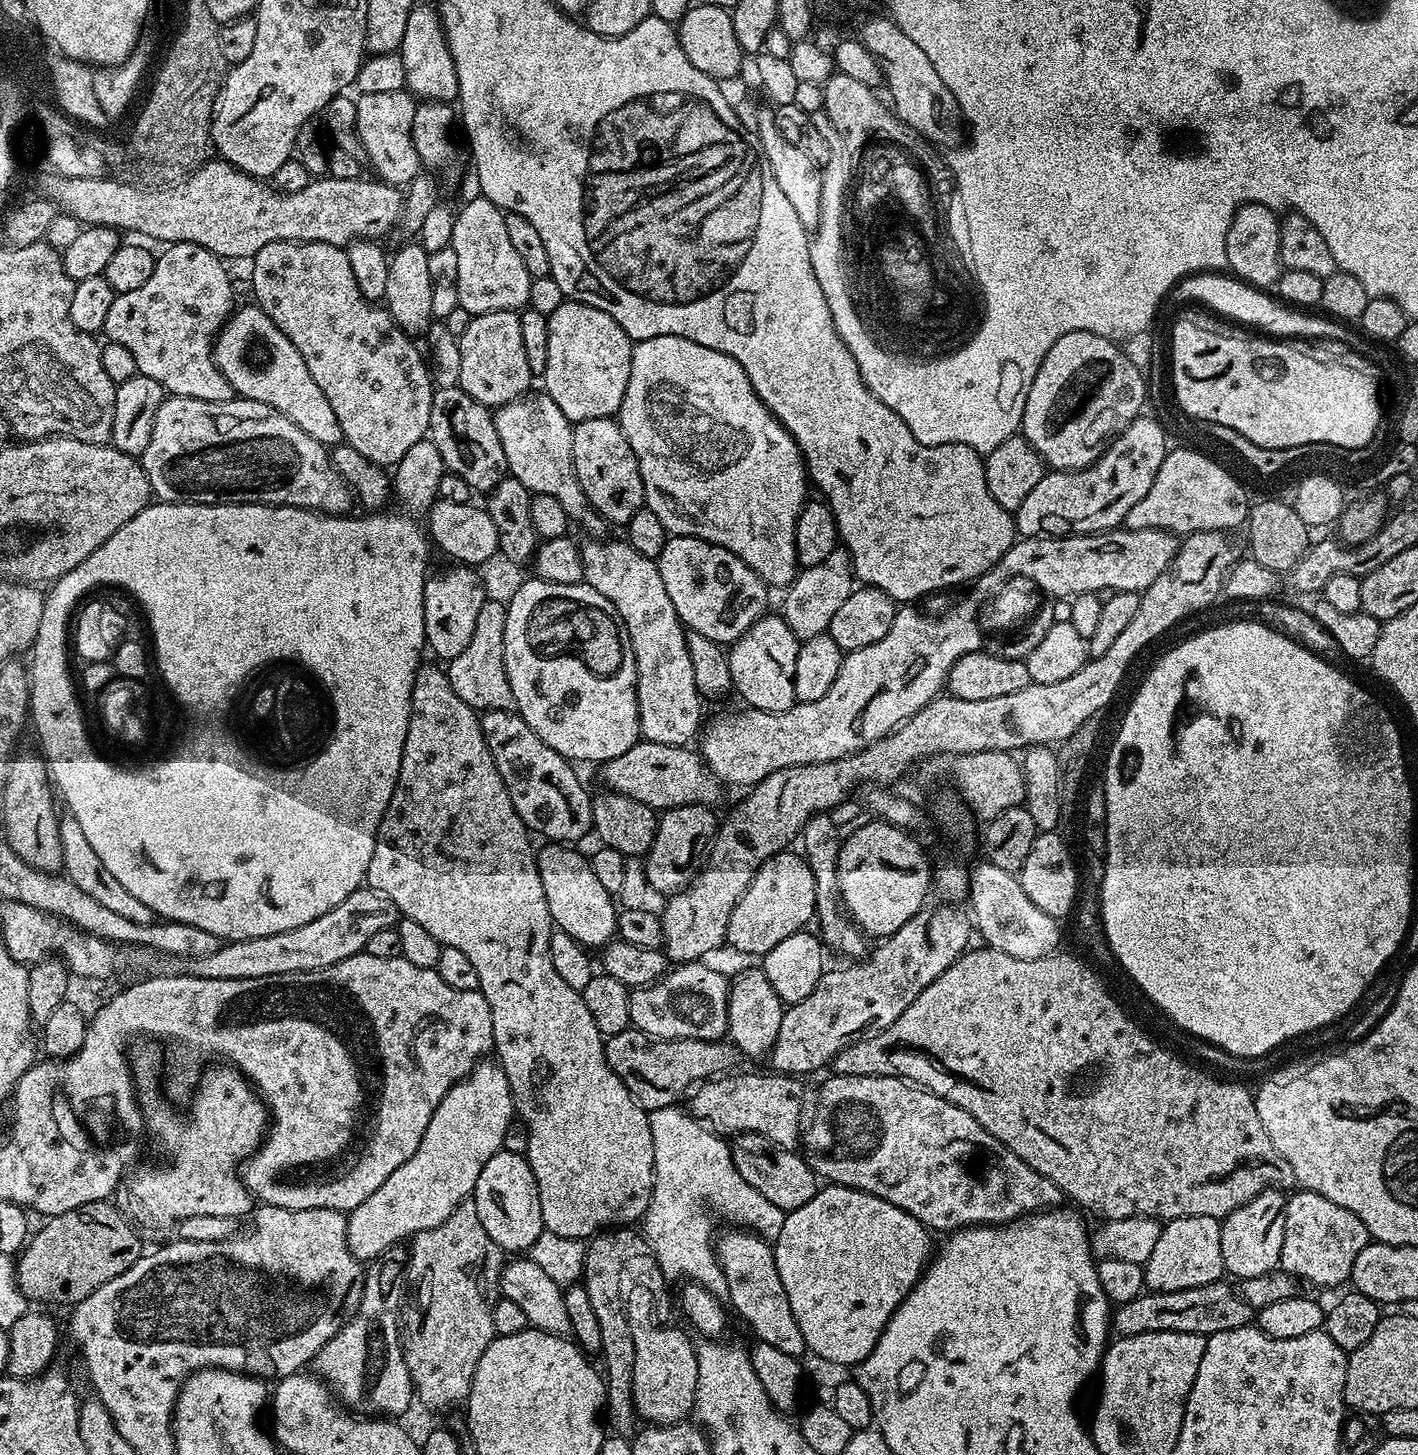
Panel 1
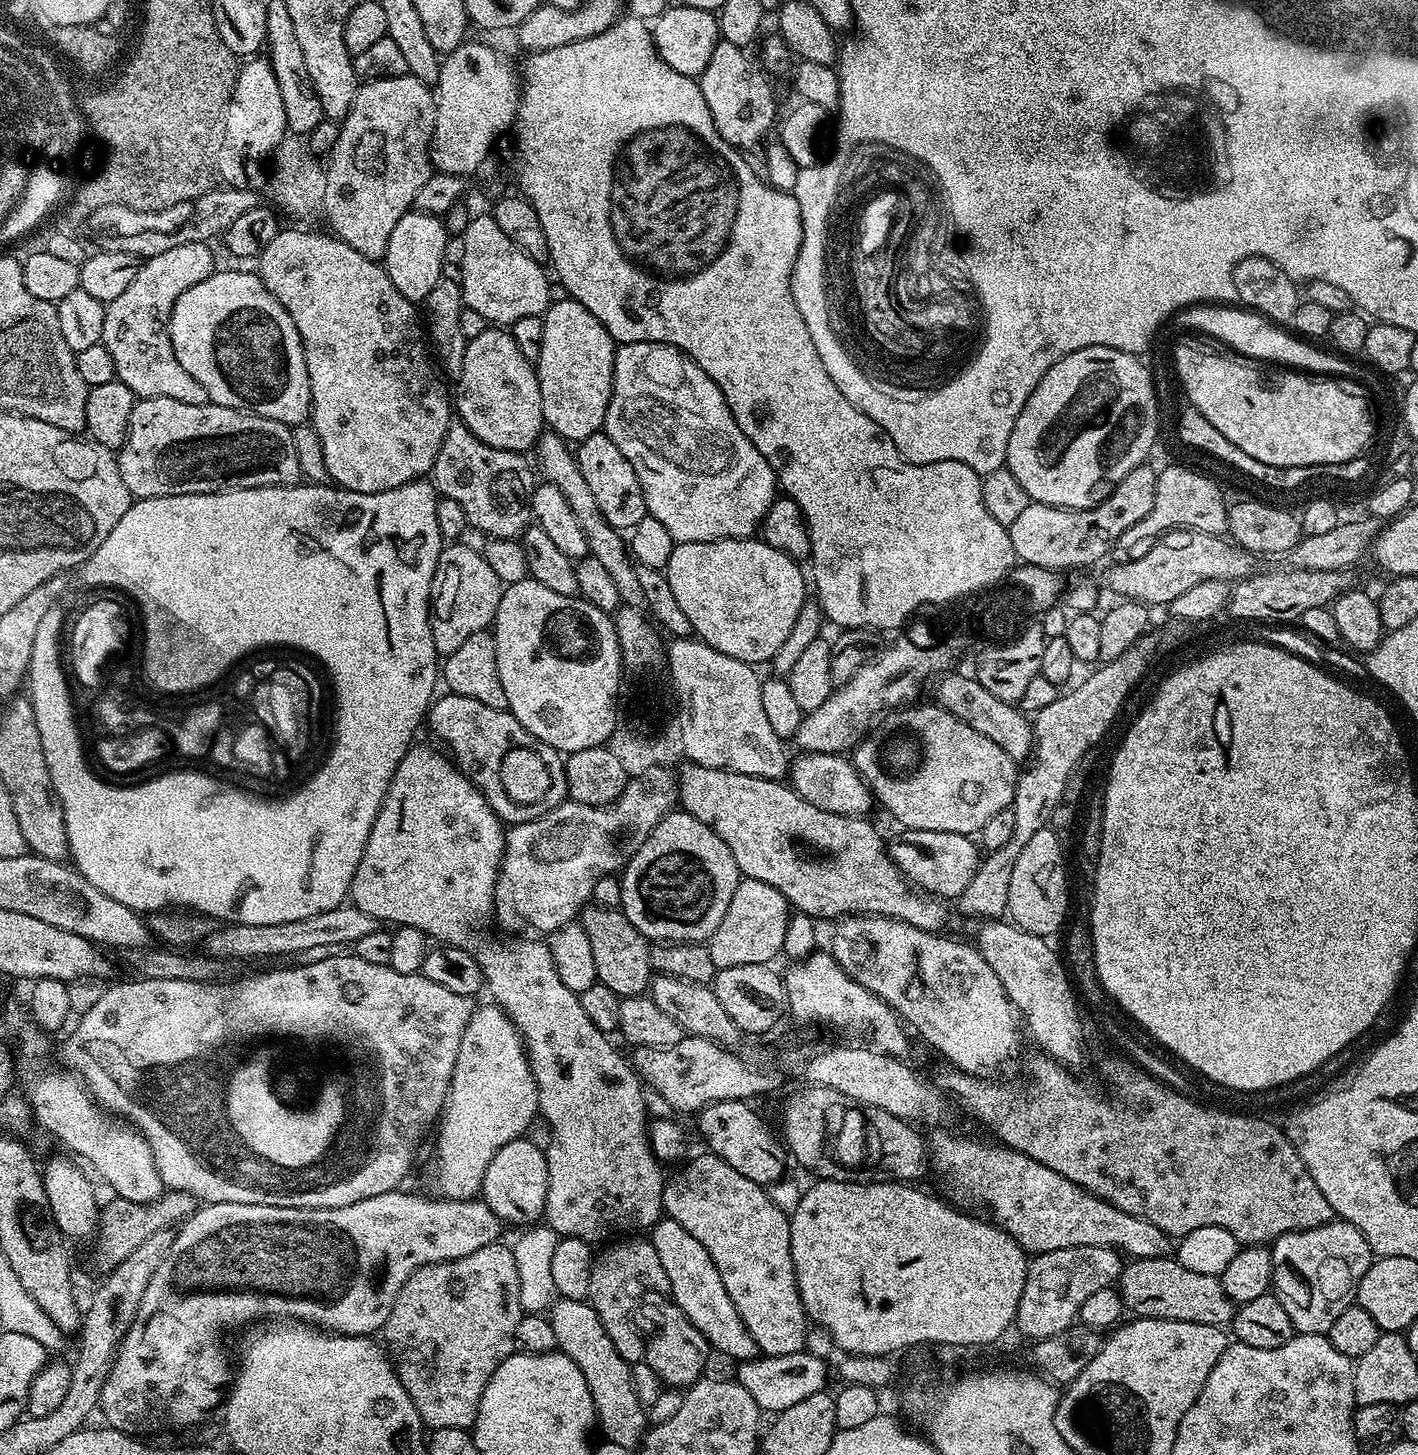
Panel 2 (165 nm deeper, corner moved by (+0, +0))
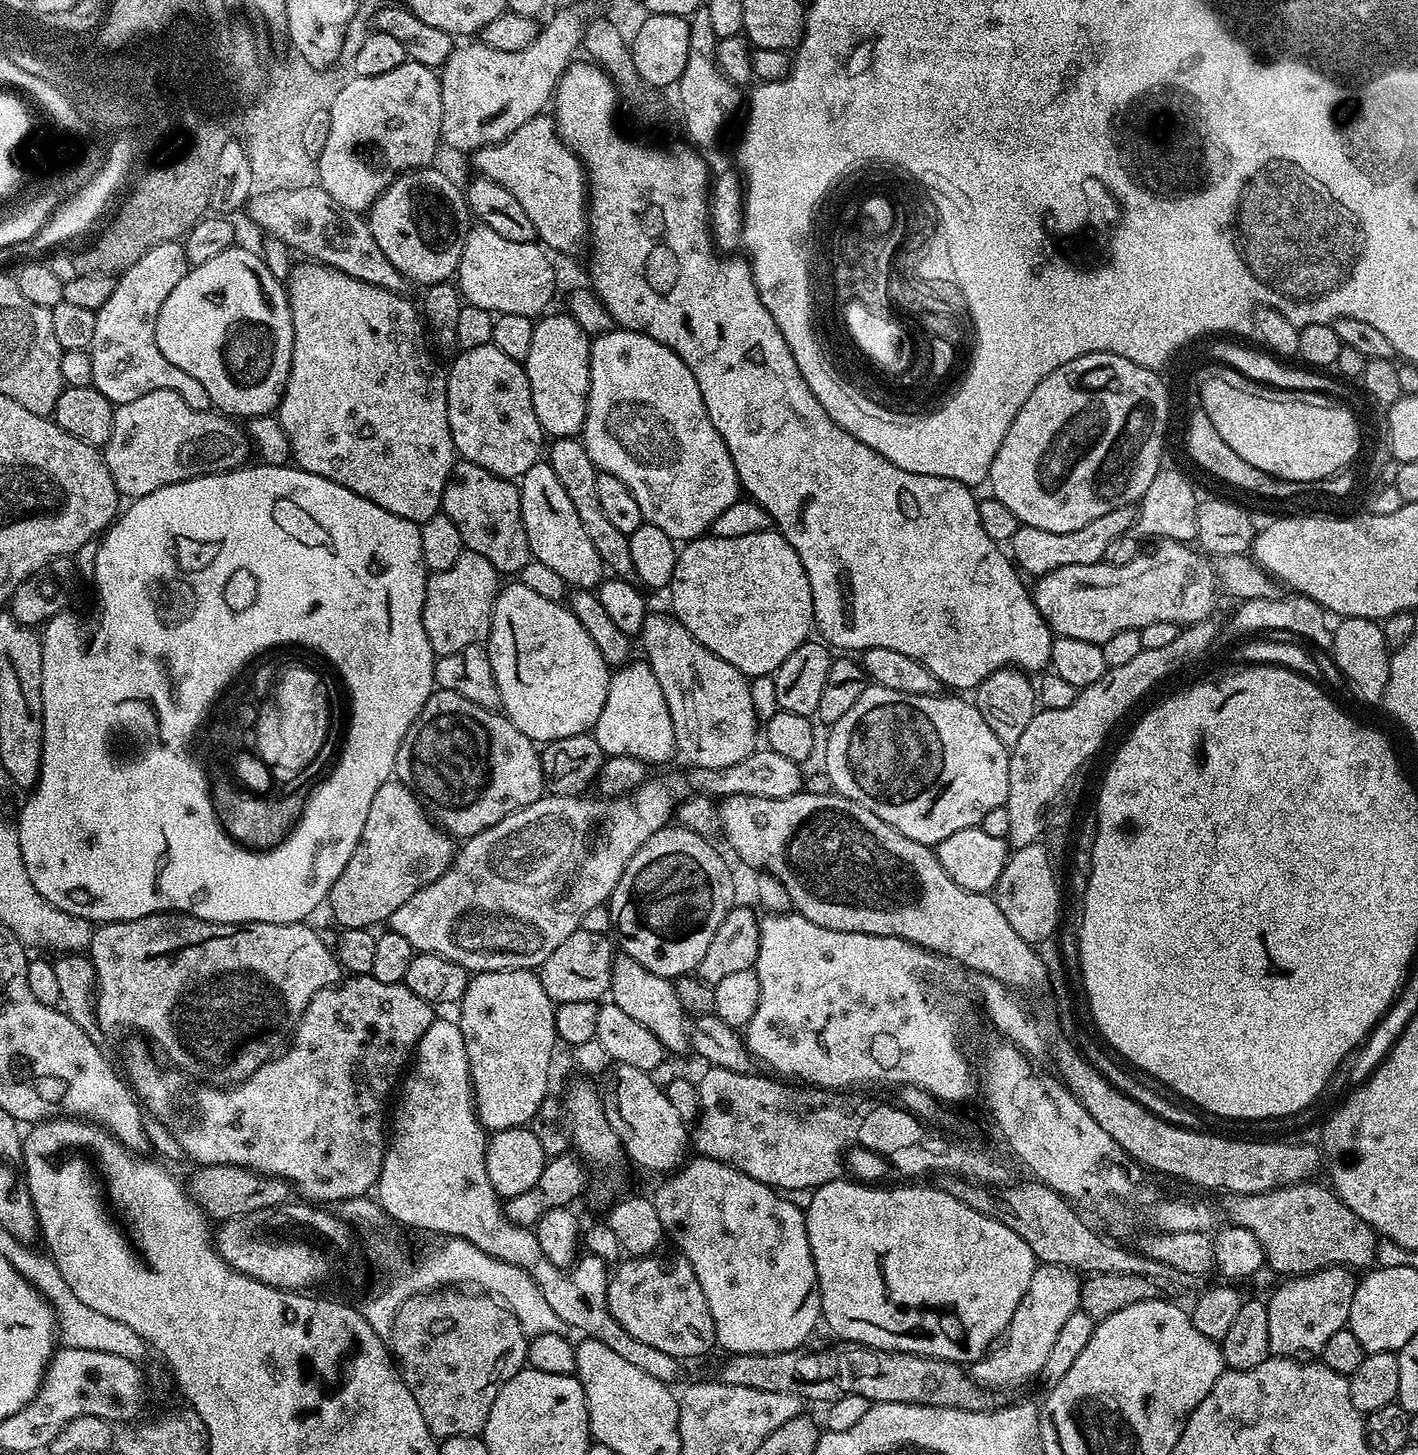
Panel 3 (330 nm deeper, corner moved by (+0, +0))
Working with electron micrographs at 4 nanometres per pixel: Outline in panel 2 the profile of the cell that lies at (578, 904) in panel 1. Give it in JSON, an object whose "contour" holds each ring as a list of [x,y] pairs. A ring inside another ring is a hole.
{"contour":[[[588,906],[580,912],[578,923],[584,928],[586,938],[590,940],[597,981],[610,986],[610,990],[614,990],[614,994],[621,998],[647,993],[648,985],[654,975],[652,963],[648,957],[650,944],[644,939],[644,935],[627,920],[623,911]]]}

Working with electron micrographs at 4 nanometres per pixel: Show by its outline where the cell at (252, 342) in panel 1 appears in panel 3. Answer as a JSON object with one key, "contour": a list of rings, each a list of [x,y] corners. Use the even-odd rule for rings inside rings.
{"contour":[[[233,246],[222,250],[222,254],[208,259],[206,262],[189,267],[188,274],[170,290],[170,298],[162,302],[162,310],[158,310],[158,322],[156,323],[156,341],[158,350],[166,354],[166,358],[178,370],[186,370],[190,378],[198,378],[202,382],[202,387],[206,389],[206,394],[210,394],[212,408],[217,413],[229,418],[251,418],[254,416],[271,416],[279,409],[280,399],[286,386],[286,378],[290,374],[290,358],[292,357],[292,347],[294,346],[294,326],[292,325],[292,311],[288,309],[288,293],[282,280],[279,280],[270,269],[264,265],[264,260],[260,256],[255,256],[248,248]]]}

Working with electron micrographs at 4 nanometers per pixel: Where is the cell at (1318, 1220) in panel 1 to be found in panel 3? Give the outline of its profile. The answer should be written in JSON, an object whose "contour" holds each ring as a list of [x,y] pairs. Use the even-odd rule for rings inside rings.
{"contour":[[[1337,1266],[1334,1268],[1320,1268],[1316,1272],[1306,1272],[1302,1276],[1294,1276],[1285,1279],[1284,1284],[1280,1284],[1272,1292],[1272,1297],[1267,1297],[1266,1303],[1268,1306],[1268,1317],[1270,1318],[1270,1353],[1274,1356],[1290,1356],[1293,1358],[1303,1357],[1303,1352],[1312,1352],[1312,1354],[1318,1354],[1326,1346],[1326,1342],[1333,1334],[1338,1334],[1338,1330],[1342,1330],[1348,1323],[1348,1315],[1350,1314],[1350,1302],[1354,1298],[1354,1290],[1358,1283],[1358,1276],[1351,1268],[1345,1268],[1343,1266]]]}

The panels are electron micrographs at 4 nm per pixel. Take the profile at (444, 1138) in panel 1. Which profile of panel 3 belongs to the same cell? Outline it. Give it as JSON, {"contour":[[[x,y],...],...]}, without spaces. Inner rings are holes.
{"contour":[[[526,968],[477,972],[469,979],[459,1008],[458,1023],[466,1042],[466,1058],[470,1058],[472,1092],[476,1096],[476,1119],[489,1133],[531,1125],[534,1110],[550,1094],[548,1075],[552,1072],[552,1051],[558,1045],[554,1001],[546,994],[539,975]]]}

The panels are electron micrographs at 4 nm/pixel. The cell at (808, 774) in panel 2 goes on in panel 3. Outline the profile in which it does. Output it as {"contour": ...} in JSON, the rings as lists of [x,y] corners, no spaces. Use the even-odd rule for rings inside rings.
{"contour":[[[764,746],[759,750],[752,752],[746,758],[742,758],[742,762],[734,762],[734,766],[729,768],[697,768],[691,769],[688,780],[678,773],[672,772],[669,776],[652,776],[640,781],[627,794],[616,794],[613,800],[587,800],[587,795],[578,796],[554,796],[545,794],[541,796],[538,802],[534,802],[530,806],[520,808],[517,812],[511,812],[506,818],[502,818],[502,822],[498,822],[494,826],[490,826],[486,830],[482,830],[476,836],[469,836],[459,845],[458,851],[452,858],[452,865],[449,866],[437,880],[432,884],[428,884],[422,890],[418,890],[418,894],[414,894],[410,898],[406,898],[406,902],[402,902],[402,906],[398,906],[398,910],[394,910],[394,914],[390,914],[390,918],[386,922],[387,931],[394,934],[402,934],[402,938],[406,938],[406,942],[410,942],[410,946],[416,952],[429,952],[430,954],[438,954],[442,958],[450,958],[450,962],[458,962],[458,966],[465,968],[468,973],[475,974],[477,972],[497,972],[498,970],[510,970],[511,968],[526,968],[529,970],[539,969],[541,964],[546,962],[546,958],[550,958],[550,954],[554,954],[554,950],[558,950],[558,946],[562,946],[562,942],[566,942],[566,938],[570,938],[570,934],[574,934],[580,927],[582,918],[586,918],[589,910],[594,910],[594,906],[599,904],[607,904],[612,898],[612,891],[618,886],[618,878],[622,878],[622,874],[626,870],[626,866],[630,862],[630,858],[634,858],[634,854],[639,848],[650,839],[660,828],[669,827],[671,818],[679,809],[680,805],[688,799],[690,789],[693,793],[709,798],[723,798],[726,796],[737,796],[738,794],[746,794],[747,796],[761,796],[762,798],[790,798],[796,792],[801,791],[800,784],[801,765],[790,762],[790,758],[785,758],[782,754],[778,754],[773,748]]]}

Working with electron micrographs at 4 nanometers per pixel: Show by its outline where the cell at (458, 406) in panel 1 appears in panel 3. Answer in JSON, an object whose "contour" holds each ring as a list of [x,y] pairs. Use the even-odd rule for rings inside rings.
{"contour":[[[461,459],[452,467],[452,472],[448,475],[442,512],[443,515],[450,518],[450,522],[454,522],[454,526],[458,526],[458,534],[462,534],[462,542],[465,549],[474,554],[482,554],[482,558],[486,558],[486,562],[490,562],[490,566],[494,566],[497,573],[523,573],[524,567],[532,561],[530,542],[526,538],[526,530],[522,522],[519,483],[506,480],[503,476],[490,474],[490,470],[482,470],[482,466],[478,466],[469,460]]]}

